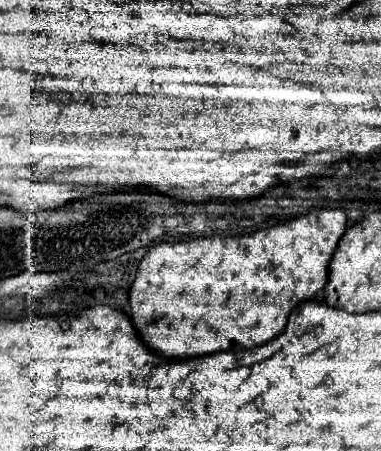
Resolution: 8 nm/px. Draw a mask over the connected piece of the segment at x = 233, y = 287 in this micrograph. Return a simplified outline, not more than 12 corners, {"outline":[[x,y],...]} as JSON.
{"outline":[[342,209],[158,243],[130,321],[168,359],[284,331],[328,281]]}

